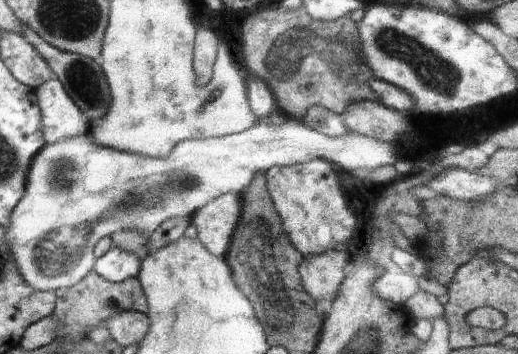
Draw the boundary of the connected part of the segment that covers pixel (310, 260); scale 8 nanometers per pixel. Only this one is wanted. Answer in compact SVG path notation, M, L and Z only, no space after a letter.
M336 248L305 256L298 267L302 286L315 302L322 299L328 305L346 278L344 268L351 258L346 250L342 250L344 249Z

